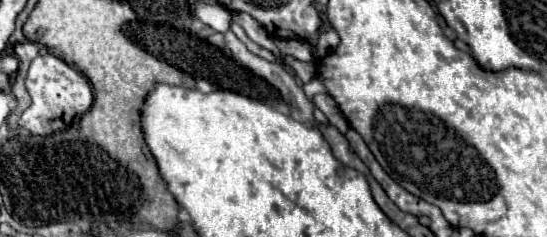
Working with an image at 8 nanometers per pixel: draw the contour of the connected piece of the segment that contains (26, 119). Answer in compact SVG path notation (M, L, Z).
M53 53L37 55L31 61L25 85L27 85L27 91L31 95L33 103L27 111L23 111L17 127L23 127L23 129L31 131L33 135L47 137L57 131L65 131L67 127L71 127L73 119L77 115L81 117L93 103L93 93L91 93L91 85L87 81L87 77L83 73L79 73L75 67L67 65L63 59L55 57Z

